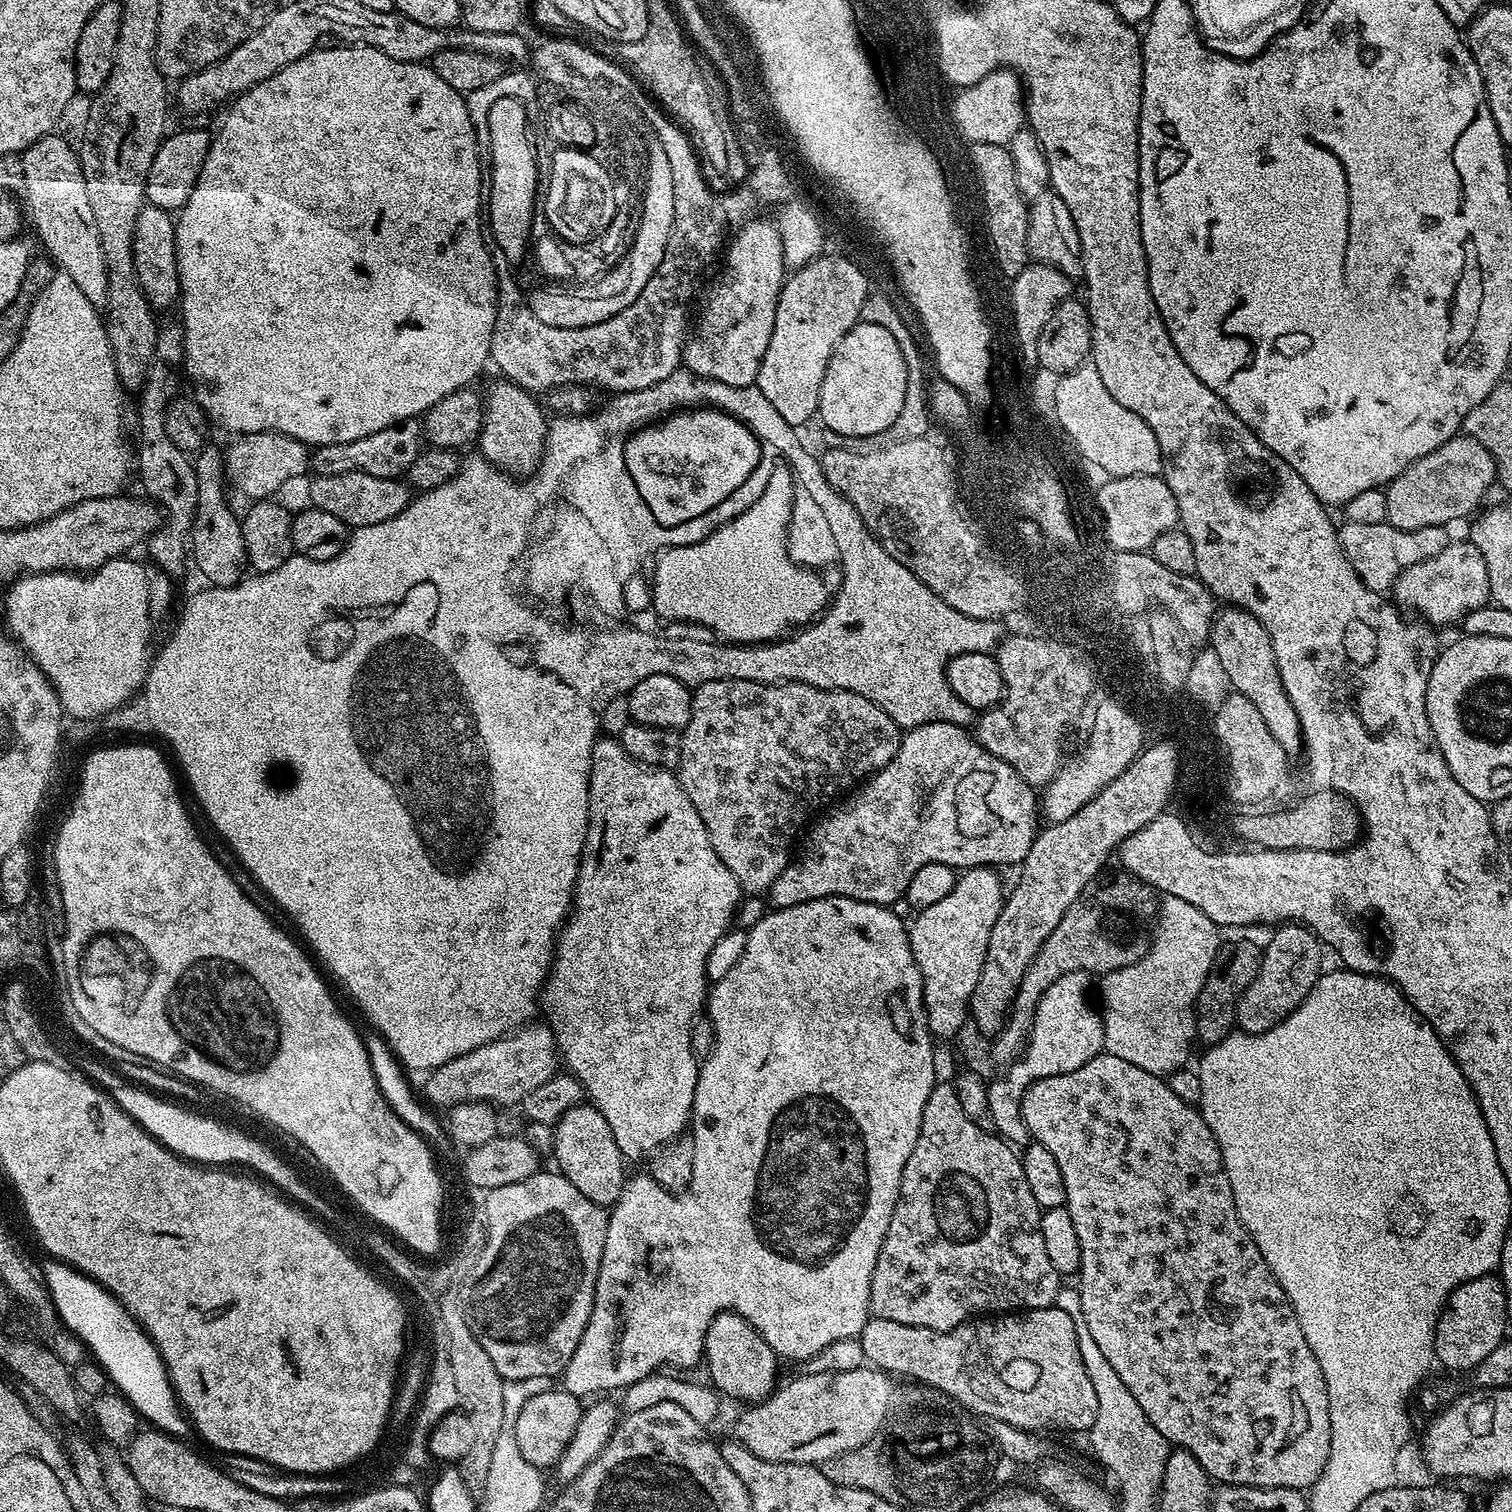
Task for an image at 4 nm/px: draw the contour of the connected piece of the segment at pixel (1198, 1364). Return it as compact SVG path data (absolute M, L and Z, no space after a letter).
M1104 1050L1076 1070L1029 1083L1021 1098L1020 1114L1029 1137L1054 1154L1058 1167L1062 1169L1062 1182L1066 1182L1064 1202L1070 1218L1074 1218L1078 1246L1082 1250L1078 1273L1078 1316L1083 1331L1086 1336L1088 1331L1087 1339L1102 1349L1106 1362L1110 1362L1118 1378L1126 1382L1126 1390L1134 1394L1138 1406L1142 1406L1142 1414L1150 1418L1154 1430L1158 1430L1169 1445L1185 1448L1194 1454L1202 1470L1206 1470L1206 1474L1221 1485L1311 1489L1318 1482L1322 1470L1326 1470L1326 1462L1330 1458L1330 1410L1322 1366L1318 1366L1318 1358L1314 1358L1314 1350L1310 1350L1310 1342L1306 1342L1306 1334L1302 1334L1302 1326L1298 1326L1292 1303L1274 1278L1270 1266L1266 1266L1262 1250L1254 1246L1254 1238L1250 1238L1246 1226L1242 1226L1238 1218L1220 1147L1210 1126L1206 1126L1199 1107L1178 1098L1178 1094L1170 1090L1165 1077L1142 1070L1142 1066L1134 1066L1134 1062L1125 1062Z

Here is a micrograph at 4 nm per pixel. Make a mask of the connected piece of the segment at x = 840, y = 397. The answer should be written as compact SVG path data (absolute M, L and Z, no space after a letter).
M858 322L838 342L820 391L818 420L836 436L875 438L895 425L906 402L906 362L894 334L877 324Z

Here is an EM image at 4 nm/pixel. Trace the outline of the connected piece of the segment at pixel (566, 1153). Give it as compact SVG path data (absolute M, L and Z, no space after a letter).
M591 1103L575 1104L556 1121L552 1133L551 1155L556 1156L555 1167L560 1175L574 1182L574 1187L581 1194L586 1194L590 1202L611 1206L622 1194L626 1179L626 1158L618 1150L618 1142L614 1142L610 1122L606 1122L606 1118L602 1118L602 1114Z

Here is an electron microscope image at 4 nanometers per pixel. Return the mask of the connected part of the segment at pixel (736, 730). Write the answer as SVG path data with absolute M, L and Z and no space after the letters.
M715 680L695 685L692 693L690 722L682 730L680 737L678 779L682 790L686 790L686 798L690 798L690 802L694 802L694 810L698 810L698 818L702 818L702 822L706 826L708 836L714 846L714 854L718 854L718 858L722 858L725 866L735 874L745 893L764 894L771 889L774 878L778 878L778 874L782 874L782 870L786 870L790 853L793 851L792 843L795 842L800 827L802 827L802 832L805 825L809 823L808 815L823 800L838 795L840 788L848 788L851 784L859 785L867 780L873 772L879 772L880 769L885 768L894 758L901 739L902 730L892 721L890 714L886 714L886 710L882 710L874 702L870 702L870 698L862 698L862 694L854 694L837 688L815 688L809 684L791 682L763 684L753 680Z

